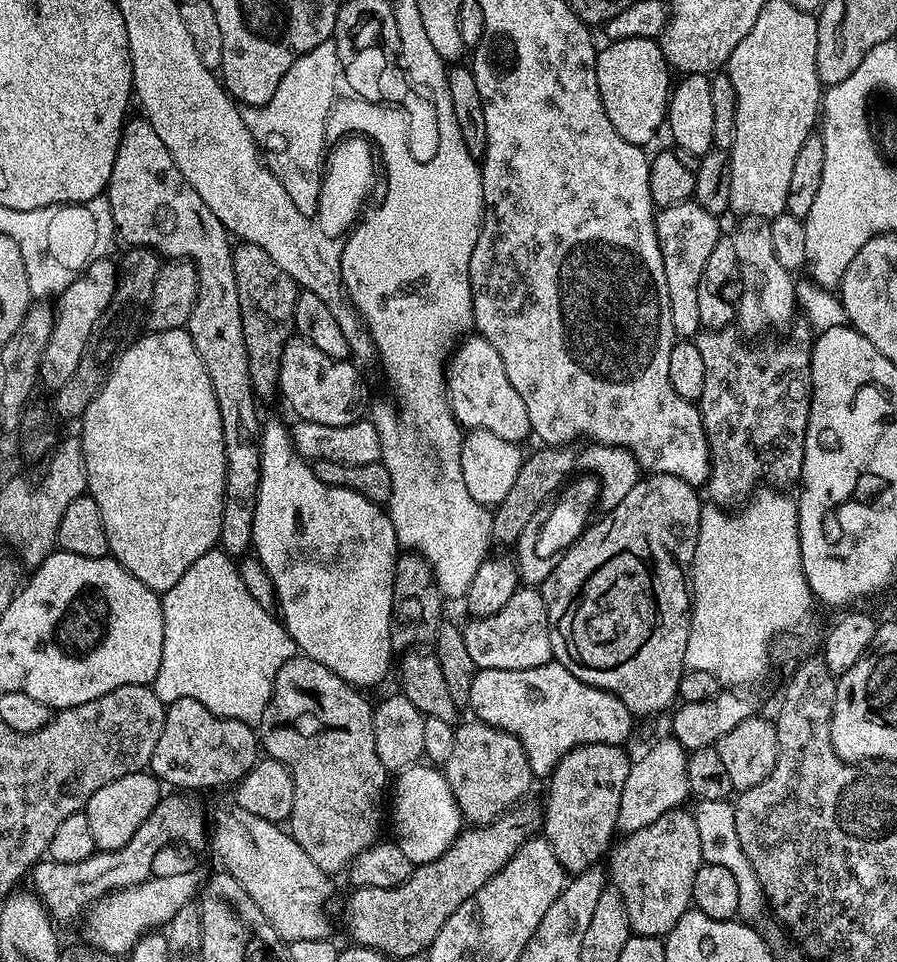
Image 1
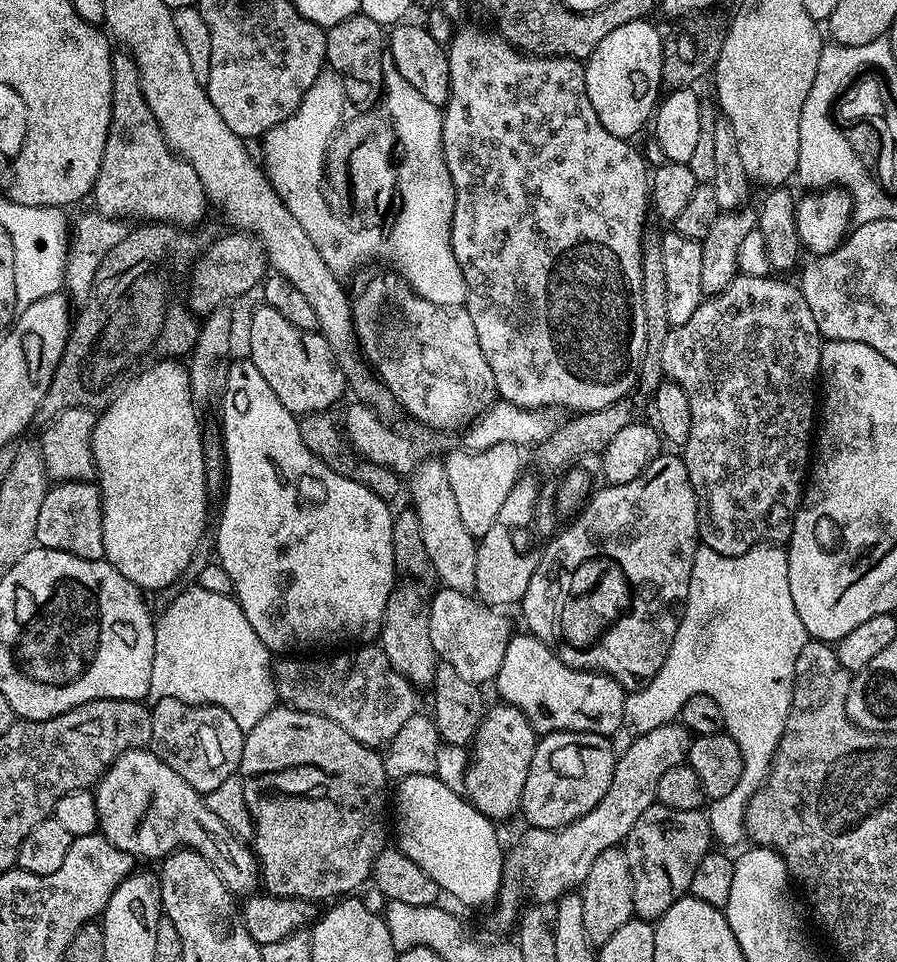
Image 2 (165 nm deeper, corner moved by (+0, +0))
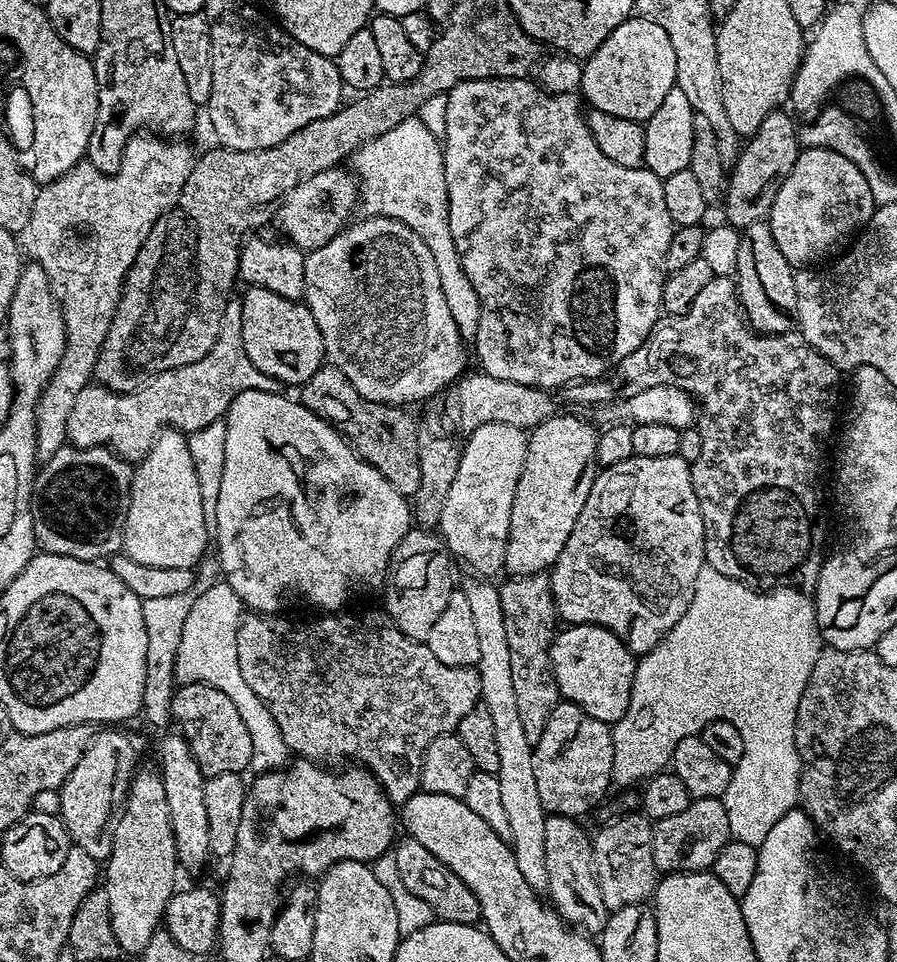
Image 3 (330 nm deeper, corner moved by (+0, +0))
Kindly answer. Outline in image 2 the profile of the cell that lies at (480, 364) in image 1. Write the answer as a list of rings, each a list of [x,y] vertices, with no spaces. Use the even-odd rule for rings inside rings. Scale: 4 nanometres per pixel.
[[[391,271],[374,277],[361,290],[360,300],[358,296],[354,304],[354,323],[357,329],[364,330],[364,327],[368,327],[372,360],[376,363],[375,375],[412,415],[433,424],[428,425],[433,429],[467,429],[498,400],[494,370],[490,370],[490,362],[486,362],[486,354],[482,354],[474,318],[468,313],[467,307],[451,308],[430,302],[417,294],[399,271]]]

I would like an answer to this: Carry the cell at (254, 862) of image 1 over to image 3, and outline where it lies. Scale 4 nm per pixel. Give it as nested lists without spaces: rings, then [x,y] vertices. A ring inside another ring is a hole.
[[[120,730],[101,731],[104,733],[101,736],[99,733],[93,739],[82,754],[78,766],[74,766],[74,770],[58,790],[58,815],[64,822],[69,841],[98,862],[107,861],[108,855],[112,852],[112,838],[106,833],[113,823],[118,806],[125,803],[130,791],[130,781],[134,776],[132,770],[136,766],[136,748],[132,745],[131,738],[116,731]]]

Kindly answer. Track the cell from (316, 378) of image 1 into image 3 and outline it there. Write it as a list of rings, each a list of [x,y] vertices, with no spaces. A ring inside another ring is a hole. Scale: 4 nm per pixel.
[[[249,287],[247,291],[242,296],[242,342],[250,362],[254,362],[262,374],[279,380],[281,385],[306,383],[326,360],[322,330],[318,330],[318,322],[314,322],[314,314],[307,303],[287,300],[265,288]]]

